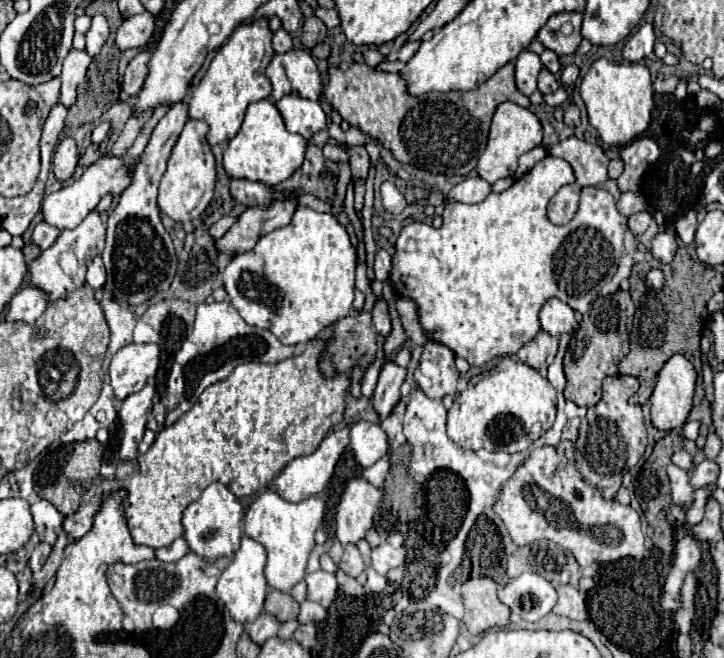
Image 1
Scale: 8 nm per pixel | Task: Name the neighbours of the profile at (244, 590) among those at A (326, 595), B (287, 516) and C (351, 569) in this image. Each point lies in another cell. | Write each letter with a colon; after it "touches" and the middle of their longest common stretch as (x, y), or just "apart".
A: apart
B: touches (266, 556)
C: apart

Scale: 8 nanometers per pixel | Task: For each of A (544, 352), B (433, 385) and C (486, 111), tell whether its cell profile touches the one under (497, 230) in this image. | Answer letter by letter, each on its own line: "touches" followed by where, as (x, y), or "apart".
A: touches (528, 341)
B: touches (443, 344)
C: apart

